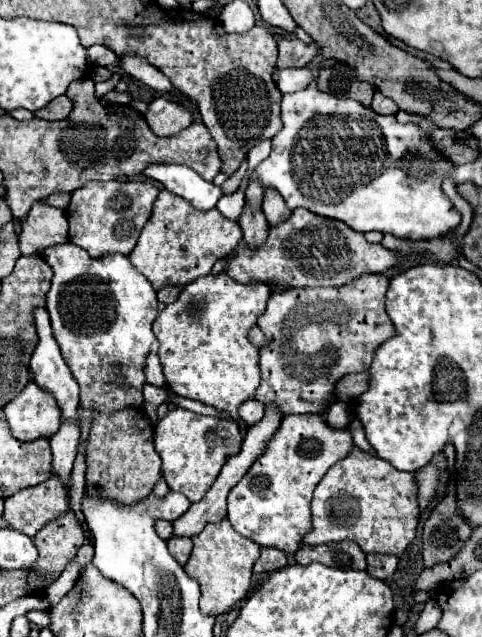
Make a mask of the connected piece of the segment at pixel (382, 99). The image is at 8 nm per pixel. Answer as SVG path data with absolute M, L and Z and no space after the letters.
M375 92L375 98L371 102L371 108L377 112L377 114L397 114L399 108L397 104L393 104L393 100L389 100L387 96L383 96L381 92Z

